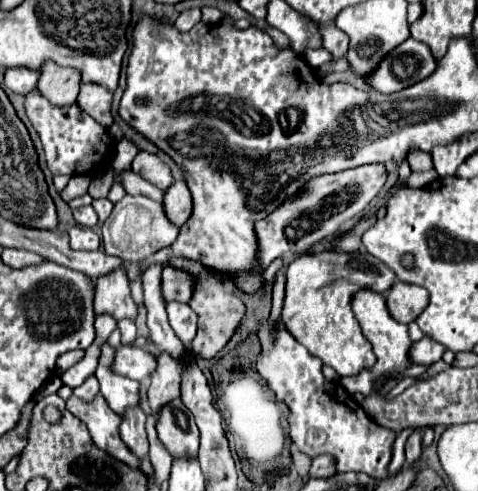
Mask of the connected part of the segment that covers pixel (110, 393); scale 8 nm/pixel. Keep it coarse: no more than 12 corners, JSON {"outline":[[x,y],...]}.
{"outline":[[101,345],[95,377],[115,413],[139,405],[139,383],[111,371],[115,349]]}

